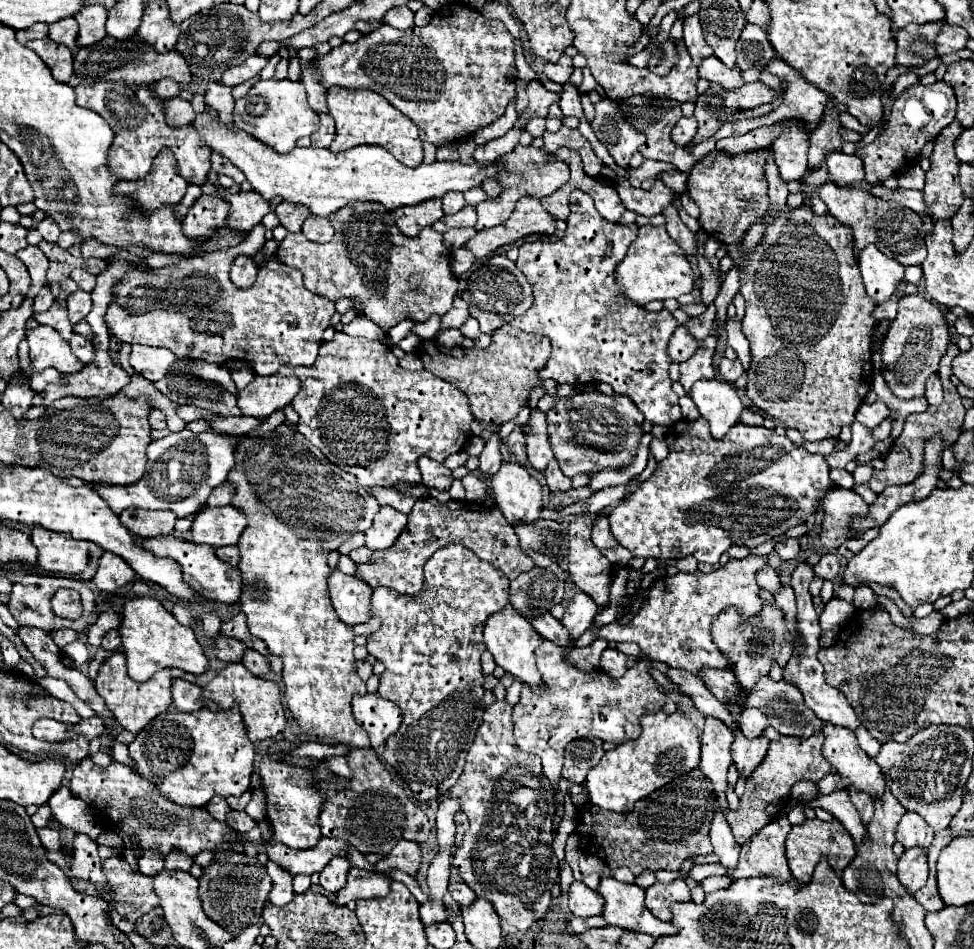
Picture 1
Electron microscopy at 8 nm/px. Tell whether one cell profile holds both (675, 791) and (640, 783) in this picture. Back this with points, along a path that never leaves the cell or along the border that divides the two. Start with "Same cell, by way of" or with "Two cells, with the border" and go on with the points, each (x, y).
Two cells, with the border (588, 798), (593, 805), (603, 809), (603, 811), (625, 814), (634, 807), (637, 801), (648, 797), (657, 789), (663, 788), (667, 783)

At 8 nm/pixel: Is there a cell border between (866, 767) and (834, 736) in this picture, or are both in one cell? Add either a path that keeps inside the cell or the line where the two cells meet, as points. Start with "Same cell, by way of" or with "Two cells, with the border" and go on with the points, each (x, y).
Same cell, by way of (847, 753)

